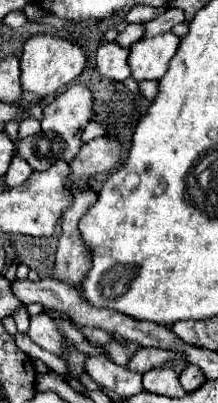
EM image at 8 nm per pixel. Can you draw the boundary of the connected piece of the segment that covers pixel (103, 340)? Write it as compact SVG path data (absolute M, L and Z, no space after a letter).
M79 326L79 332L83 332L83 336L87 336L87 340L93 342L93 344L107 344L107 342L111 342L111 334L105 332L105 330L99 330L99 328L81 328Z

